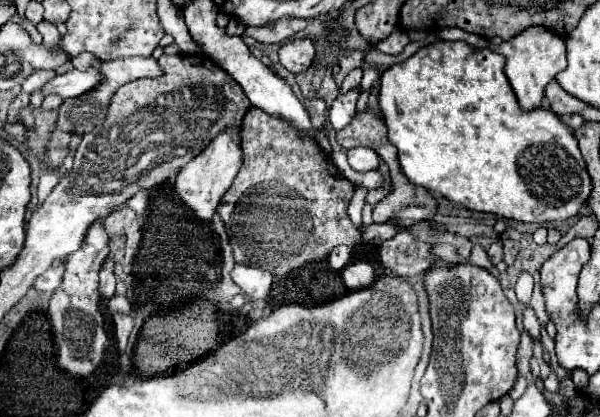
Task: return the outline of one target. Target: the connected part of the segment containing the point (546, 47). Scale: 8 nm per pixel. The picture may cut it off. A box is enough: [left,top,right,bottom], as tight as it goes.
[439,26,566,112]

